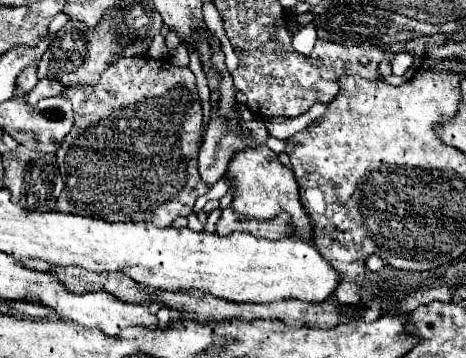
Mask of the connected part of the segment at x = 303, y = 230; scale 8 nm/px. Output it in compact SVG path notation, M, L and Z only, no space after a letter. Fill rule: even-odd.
M249 142L247 150L233 156L233 160L229 162L227 174L231 176L233 184L237 186L235 198L231 204L233 210L237 210L245 216L257 218L257 220L271 220L281 210L285 210L293 218L293 224L297 228L295 234L311 240L311 220L299 202L299 186L295 182L295 176L287 166L283 166L277 160L277 154L273 150L269 150L267 146L257 146L253 142Z

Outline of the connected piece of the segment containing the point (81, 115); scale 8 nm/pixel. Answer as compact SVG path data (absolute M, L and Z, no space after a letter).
M149 56L119 58L115 64L111 64L101 74L99 84L95 84L95 86L67 86L63 90L63 96L73 104L75 124L73 124L71 132L65 136L65 140L61 142L61 146L55 152L57 166L59 166L59 172L63 176L63 182L65 182L65 188L63 188L61 196L57 198L57 208L61 212L79 214L79 216L95 216L95 218L109 220L109 222L125 222L125 220L127 222L141 222L141 220L145 220L145 222L153 222L155 226L171 226L177 216L189 216L197 196L209 192L209 186L203 182L197 166L187 166L187 160L197 160L199 146L201 146L199 134L203 130L203 108L201 108L201 100L199 100L197 86L195 86L195 74L189 68L175 66L167 56L157 58L157 60L149 58Z

